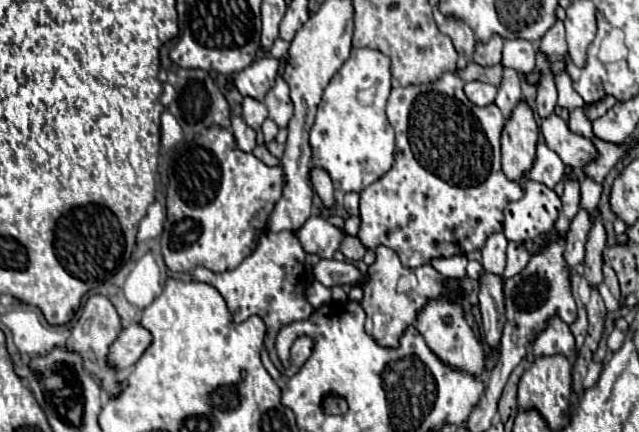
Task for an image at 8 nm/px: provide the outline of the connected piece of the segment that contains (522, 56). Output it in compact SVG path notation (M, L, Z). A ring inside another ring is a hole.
M504 40L502 64L516 68L520 74L530 74L534 70L534 44L528 40Z

